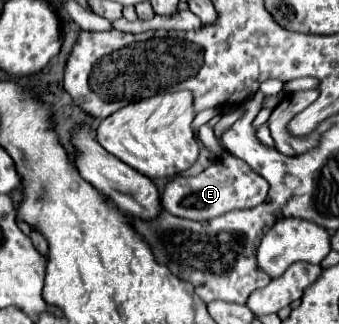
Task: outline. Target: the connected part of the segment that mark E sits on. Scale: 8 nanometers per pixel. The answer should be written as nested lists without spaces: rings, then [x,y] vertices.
[[[226,153],[224,157],[220,157],[218,161],[214,161],[210,167],[206,167],[202,173],[194,177],[170,179],[160,199],[162,199],[162,207],[168,213],[202,223],[234,209],[252,209],[266,199],[266,193],[268,193],[268,183],[258,173],[254,173],[248,163]]]

